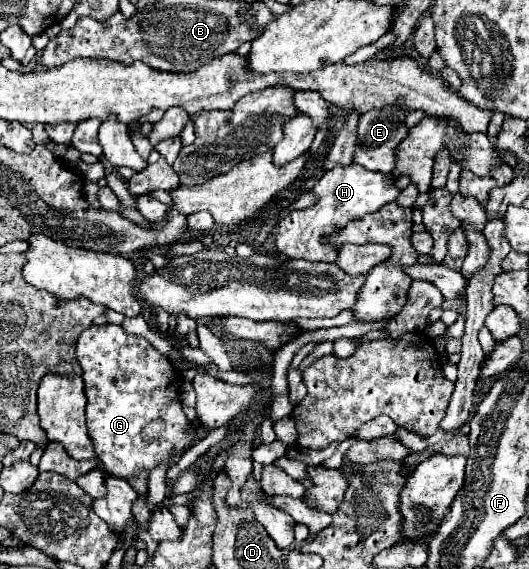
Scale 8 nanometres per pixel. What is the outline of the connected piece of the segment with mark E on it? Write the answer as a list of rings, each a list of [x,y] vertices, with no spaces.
[[[385,107],[361,115],[353,163],[363,165],[369,171],[391,173],[395,167],[393,151],[407,135],[407,127],[401,123],[401,117],[405,117],[405,113],[407,111],[397,107]]]

